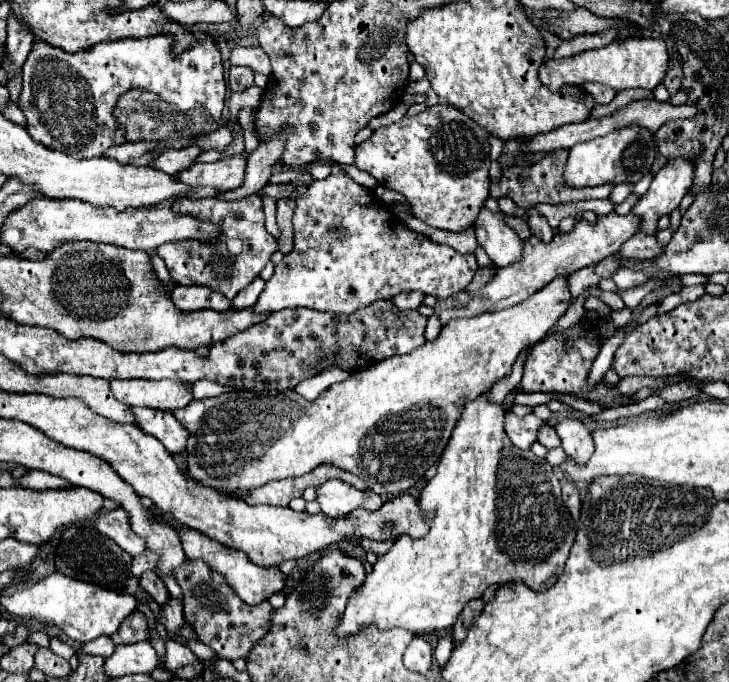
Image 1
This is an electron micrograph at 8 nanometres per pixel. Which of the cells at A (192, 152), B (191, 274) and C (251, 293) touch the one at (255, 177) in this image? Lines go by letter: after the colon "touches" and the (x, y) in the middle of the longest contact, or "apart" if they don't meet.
A: apart
B: touches (235, 200)
C: apart

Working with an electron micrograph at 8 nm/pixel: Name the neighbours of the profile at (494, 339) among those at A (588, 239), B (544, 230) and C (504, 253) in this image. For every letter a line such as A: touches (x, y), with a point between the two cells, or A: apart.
A: touches (505, 307)
B: apart
C: apart

